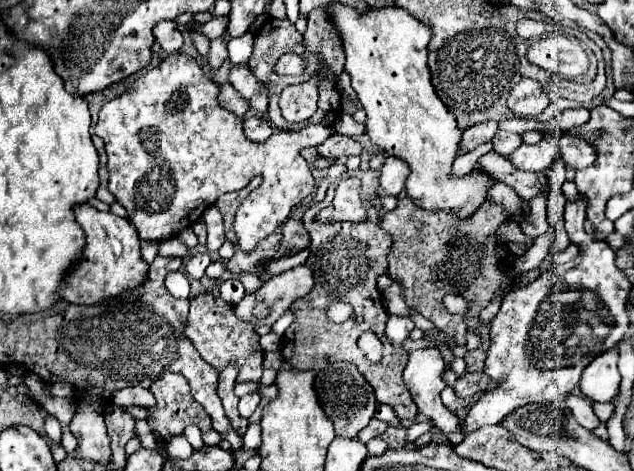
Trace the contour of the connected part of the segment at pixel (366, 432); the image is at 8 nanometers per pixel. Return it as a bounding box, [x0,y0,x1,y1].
[357,419,387,443]

